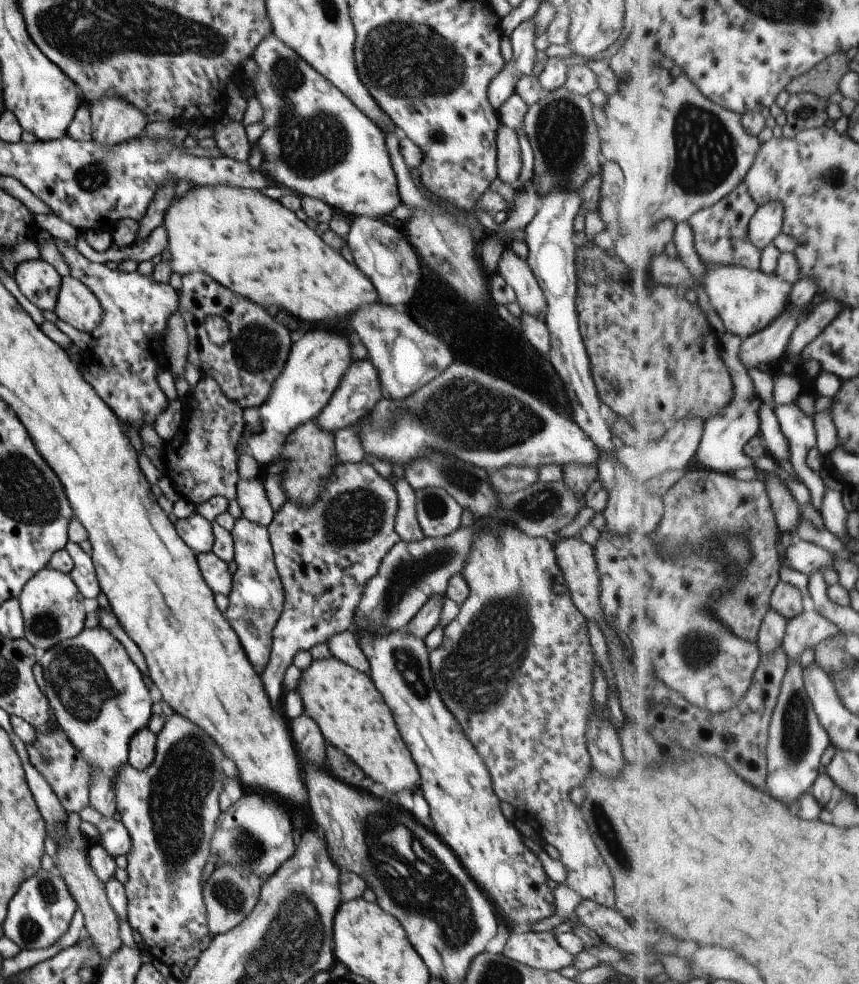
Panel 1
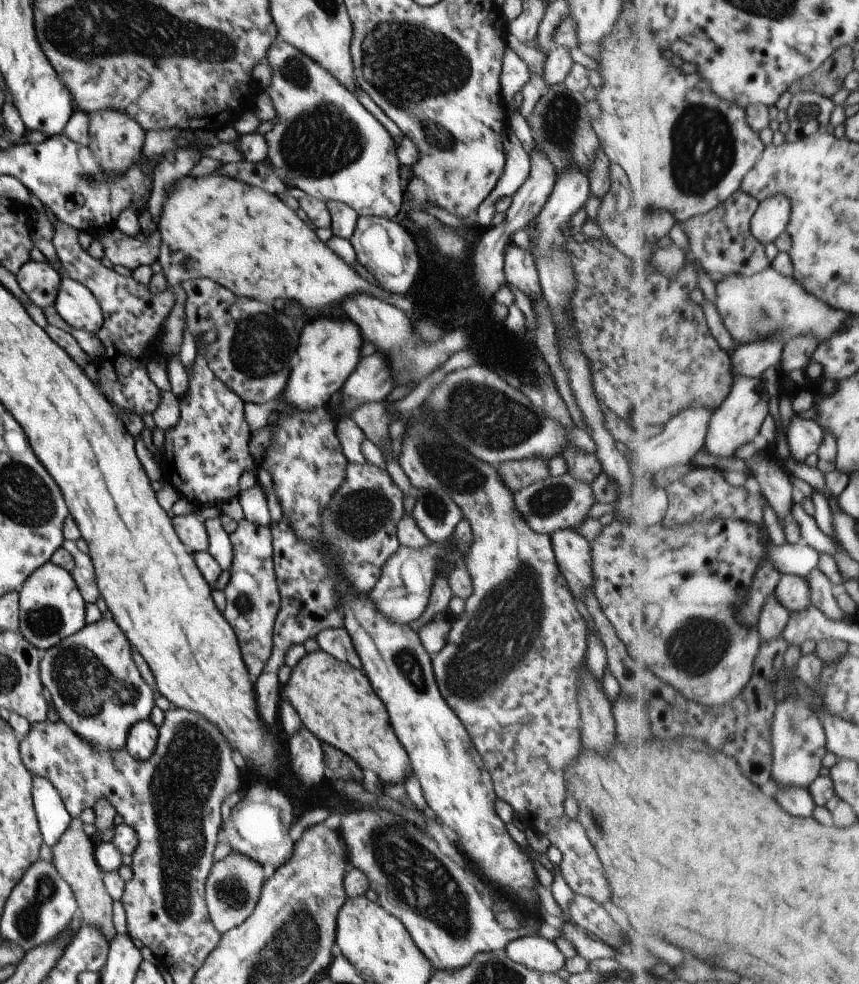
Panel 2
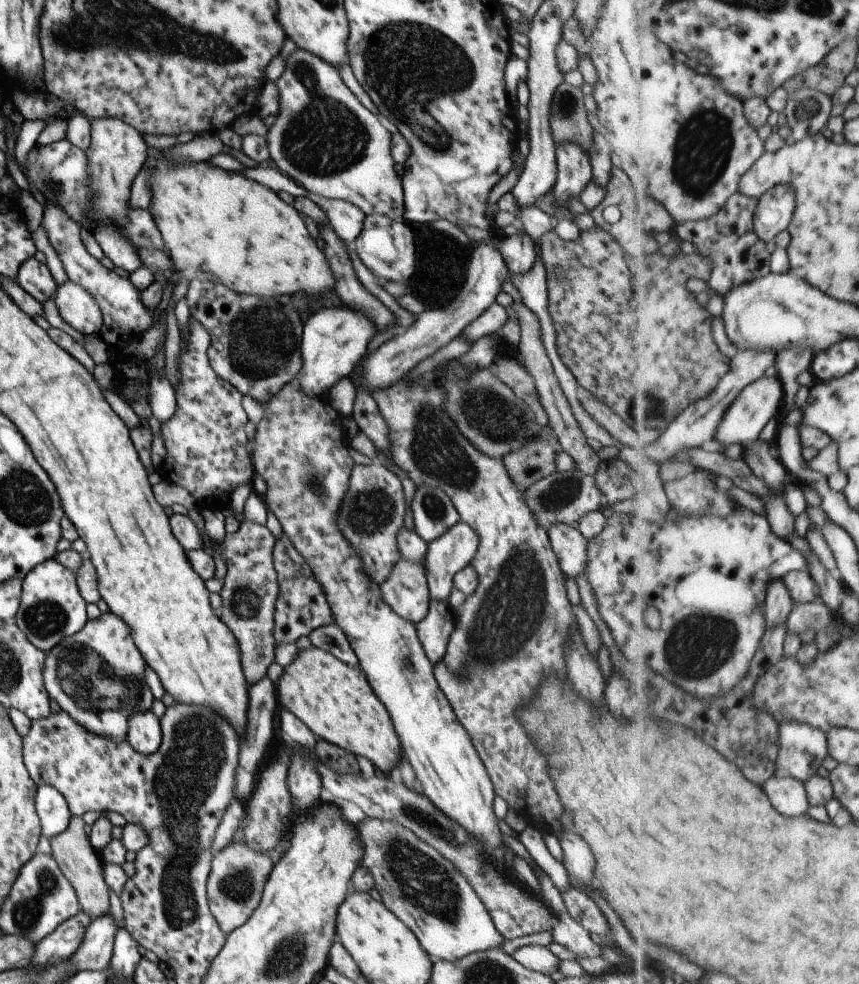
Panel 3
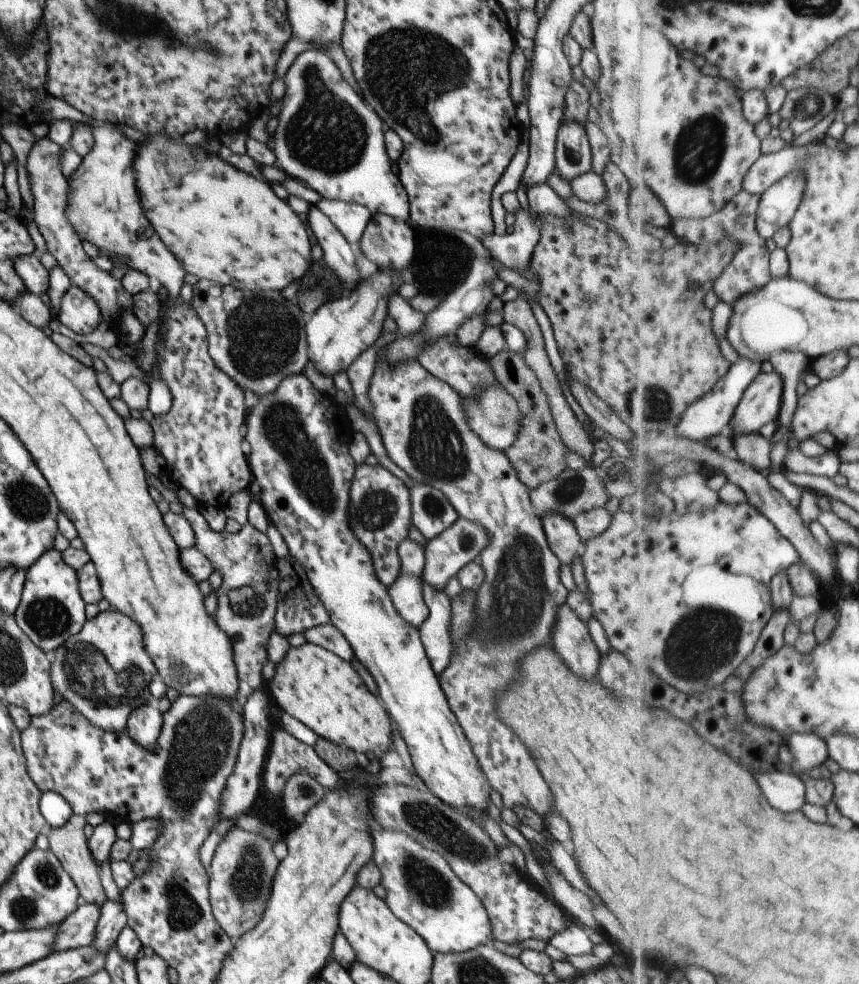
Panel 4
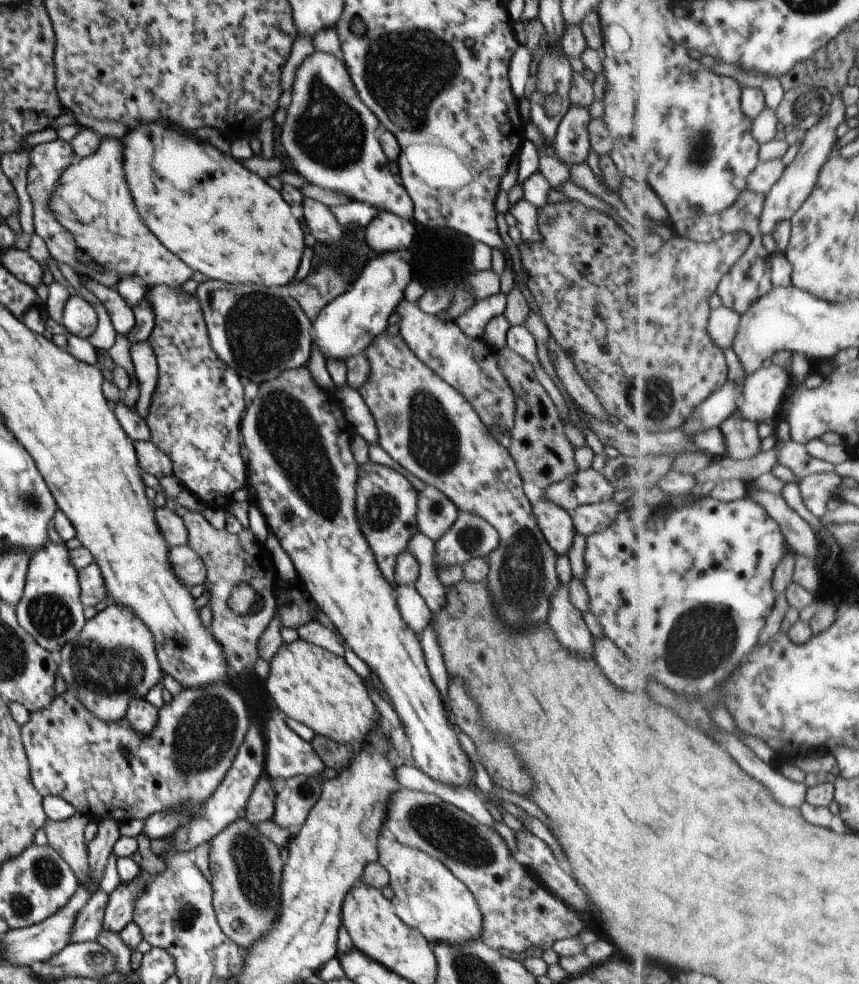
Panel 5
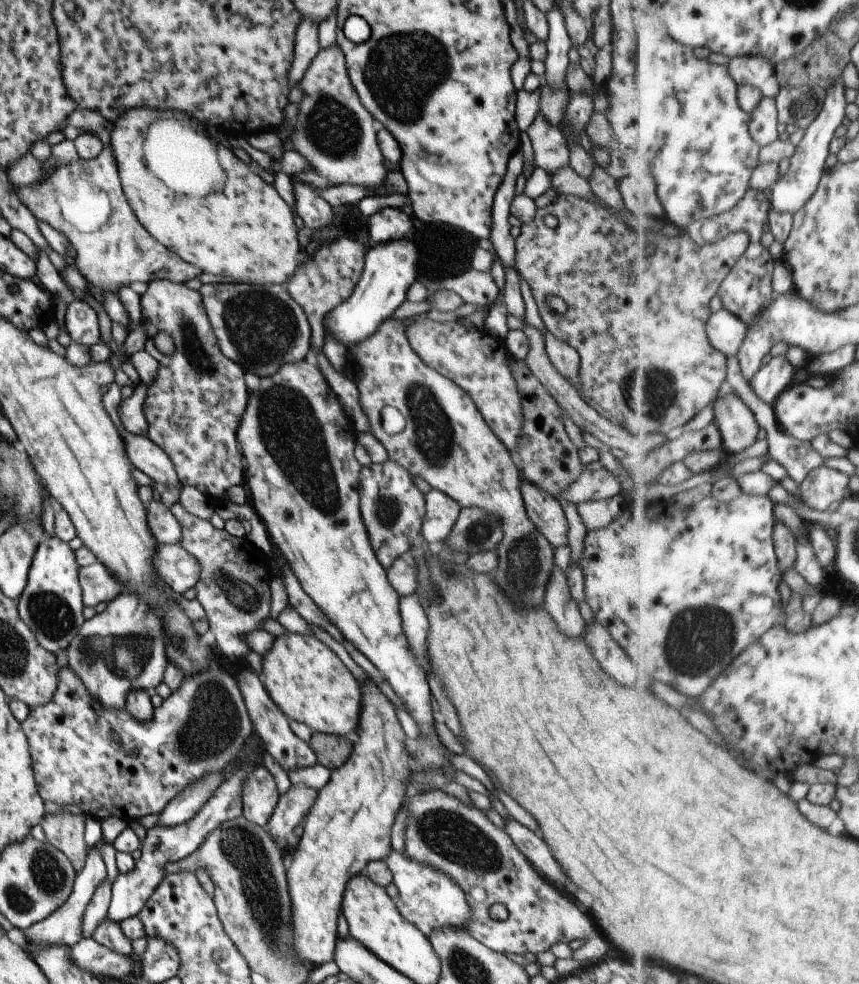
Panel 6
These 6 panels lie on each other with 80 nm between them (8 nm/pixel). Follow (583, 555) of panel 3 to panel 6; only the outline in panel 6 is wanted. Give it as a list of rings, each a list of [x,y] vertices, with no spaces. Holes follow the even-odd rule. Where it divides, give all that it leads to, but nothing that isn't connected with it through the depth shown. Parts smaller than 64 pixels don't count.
[[[521,481],[521,500],[527,518],[553,549],[567,544],[568,527],[558,498]]]

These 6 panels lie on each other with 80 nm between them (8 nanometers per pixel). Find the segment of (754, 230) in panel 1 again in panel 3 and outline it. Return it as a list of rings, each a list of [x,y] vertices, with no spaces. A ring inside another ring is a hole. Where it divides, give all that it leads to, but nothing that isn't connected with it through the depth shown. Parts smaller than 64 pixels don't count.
[[[779,184],[759,200],[754,217],[756,234],[763,243],[776,241],[792,224],[797,205],[795,188],[789,184]]]

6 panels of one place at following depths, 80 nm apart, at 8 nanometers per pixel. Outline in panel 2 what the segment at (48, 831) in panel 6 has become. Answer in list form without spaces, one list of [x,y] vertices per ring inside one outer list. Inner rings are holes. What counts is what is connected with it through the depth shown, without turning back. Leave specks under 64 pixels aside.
[[[70,818],[67,828],[51,848],[53,853],[51,864],[57,874],[69,886],[69,890],[71,890],[76,902],[77,913],[81,922],[87,924],[87,926],[95,926],[95,930],[99,930],[103,940],[107,940],[107,944],[109,944],[116,934],[112,920],[112,900],[105,891],[102,872],[97,867],[95,860],[93,860],[93,840],[83,833],[81,820],[79,818]]]

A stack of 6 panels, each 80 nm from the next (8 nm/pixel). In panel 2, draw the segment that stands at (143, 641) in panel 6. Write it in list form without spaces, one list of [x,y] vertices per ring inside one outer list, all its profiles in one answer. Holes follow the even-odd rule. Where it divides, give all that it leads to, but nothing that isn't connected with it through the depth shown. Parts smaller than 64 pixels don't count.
[[[106,615],[49,647],[38,665],[41,685],[49,693],[59,720],[89,746],[111,754],[125,749],[131,726],[149,719],[155,706],[151,688],[135,668],[131,648],[111,616]]]

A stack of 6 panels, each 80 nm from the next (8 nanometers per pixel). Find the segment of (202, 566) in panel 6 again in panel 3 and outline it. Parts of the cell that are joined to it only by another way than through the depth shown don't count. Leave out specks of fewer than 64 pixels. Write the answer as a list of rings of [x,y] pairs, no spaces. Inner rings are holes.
[[[198,507],[189,509],[186,516],[193,520],[193,524],[201,534],[202,550],[209,556],[217,552],[219,556],[223,556],[223,562],[227,566],[223,588],[218,593],[221,598],[219,620],[231,630],[231,634],[235,634],[243,678],[251,686],[266,676],[267,668],[274,662],[275,642],[272,621],[278,596],[278,584],[272,566],[272,551],[275,545],[273,534],[264,525],[254,524],[245,519],[239,524],[238,531],[225,533],[223,542],[213,544],[203,530],[203,520]]]

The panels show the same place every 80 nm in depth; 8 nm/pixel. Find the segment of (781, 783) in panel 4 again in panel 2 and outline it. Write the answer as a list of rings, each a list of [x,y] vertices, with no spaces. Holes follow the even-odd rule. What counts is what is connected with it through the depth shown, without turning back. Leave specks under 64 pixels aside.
[[[772,781],[768,789],[789,814],[795,814],[799,818],[810,818],[815,814],[817,804],[808,789],[795,788],[795,786],[778,788],[774,781]]]

